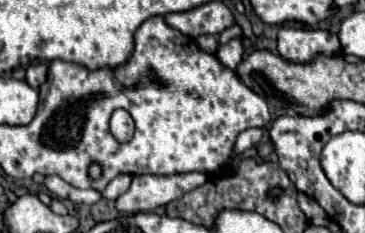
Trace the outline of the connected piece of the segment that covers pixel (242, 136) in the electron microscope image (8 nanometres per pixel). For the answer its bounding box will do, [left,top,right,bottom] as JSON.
[234,128,264,156]

